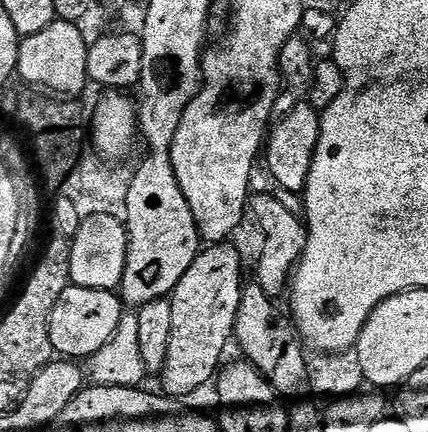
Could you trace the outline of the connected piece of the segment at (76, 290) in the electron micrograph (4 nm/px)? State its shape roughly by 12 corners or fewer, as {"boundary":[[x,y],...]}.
{"boundary":[[69,284],[50,311],[50,343],[89,359],[125,312],[113,290]]}

